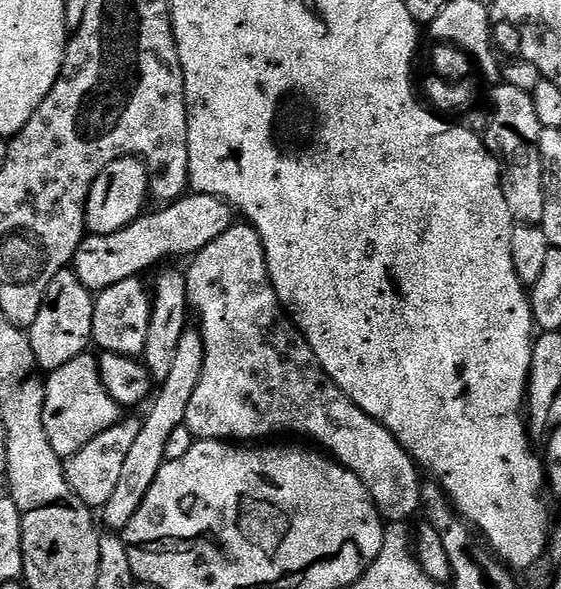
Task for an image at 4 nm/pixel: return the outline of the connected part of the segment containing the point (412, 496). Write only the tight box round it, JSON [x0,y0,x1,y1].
[185,224,421,524]

